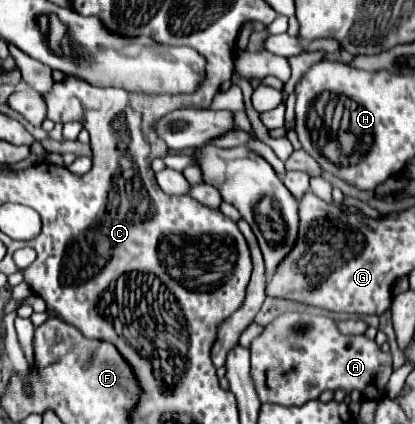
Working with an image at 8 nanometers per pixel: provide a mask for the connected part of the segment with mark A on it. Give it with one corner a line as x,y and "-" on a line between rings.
284,313
250,345
252,379
262,403
304,405
326,389
358,389
366,399
382,399
392,373
392,357
364,335
342,335
330,317

